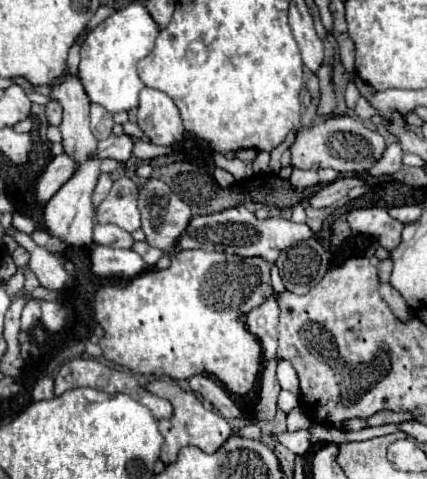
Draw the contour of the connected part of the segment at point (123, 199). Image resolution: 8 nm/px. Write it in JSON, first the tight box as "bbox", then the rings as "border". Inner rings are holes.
{"bbox":[96,176,140,232],"border":[[[122,176],[114,182],[110,194],[102,200],[96,208],[96,222],[98,224],[116,224],[128,232],[140,228],[140,210],[136,206],[138,188],[128,178]]]}

